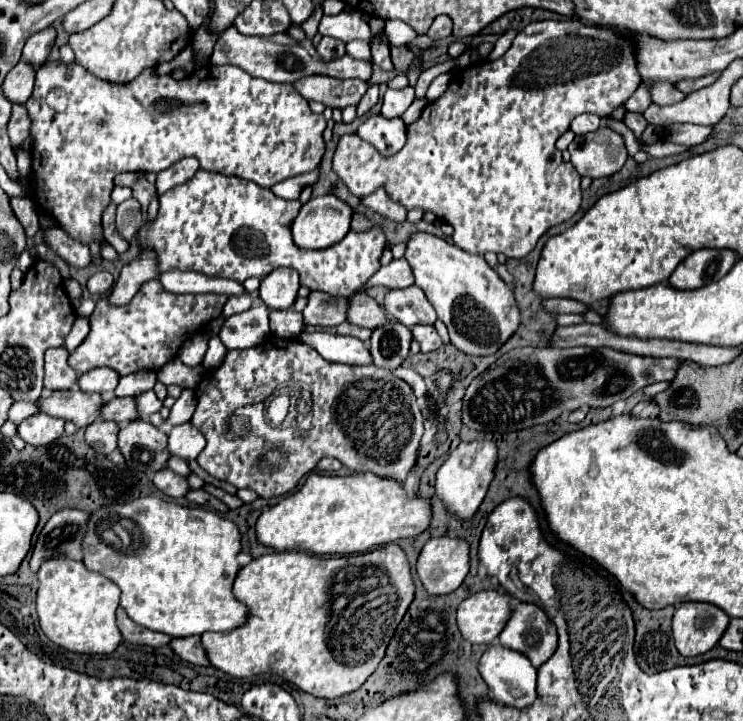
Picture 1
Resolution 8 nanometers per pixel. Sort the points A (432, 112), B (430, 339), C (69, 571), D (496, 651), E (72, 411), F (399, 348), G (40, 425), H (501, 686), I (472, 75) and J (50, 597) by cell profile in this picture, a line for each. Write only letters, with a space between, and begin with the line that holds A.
A I
B
C J
D H
E
F
G

